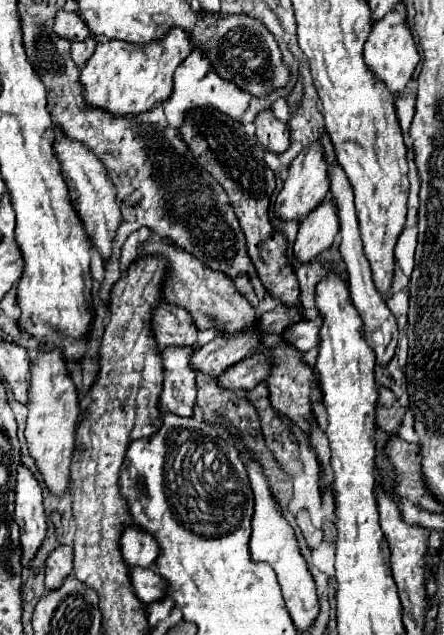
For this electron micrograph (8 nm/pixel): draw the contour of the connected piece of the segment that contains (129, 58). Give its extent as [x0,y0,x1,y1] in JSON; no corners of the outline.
[71,28,191,116]

